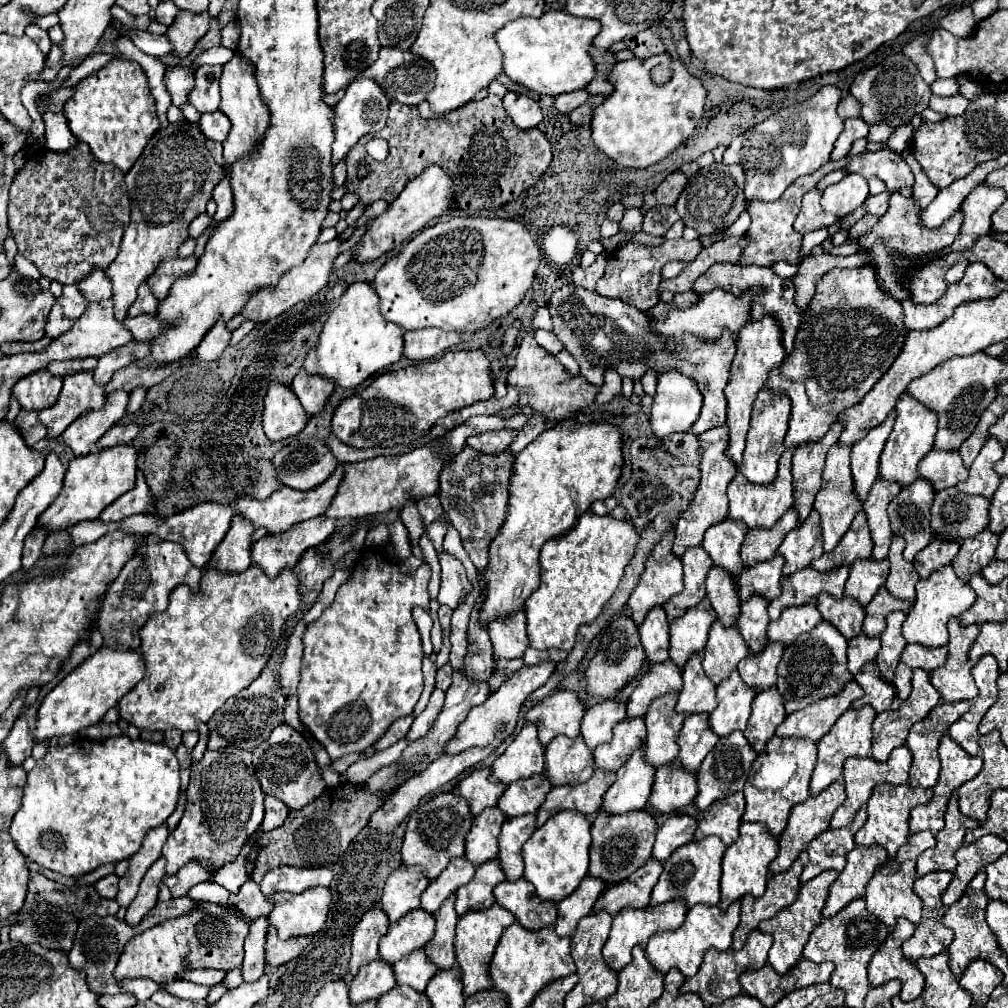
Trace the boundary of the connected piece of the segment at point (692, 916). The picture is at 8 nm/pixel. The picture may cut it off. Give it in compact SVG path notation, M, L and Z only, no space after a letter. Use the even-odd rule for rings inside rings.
M740 900L732 902L726 912L722 912L718 906L694 906L686 912L686 920L678 930L662 930L652 934L646 946L646 956L652 962L656 970L666 974L670 968L678 968L686 978L692 978L706 954L708 948L728 950L732 944L732 934L738 928L740 922Z

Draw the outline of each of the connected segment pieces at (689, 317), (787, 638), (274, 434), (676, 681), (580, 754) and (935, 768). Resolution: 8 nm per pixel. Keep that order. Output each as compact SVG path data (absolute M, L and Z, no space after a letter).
M754 288L754 290L748 290L742 298L736 298L734 294L730 292L724 292L724 290L712 290L708 294L702 294L700 302L686 308L686 310L678 310L676 306L672 306L672 302L664 304L664 302L658 302L652 310L648 310L654 318L654 324L652 328L658 330L660 334L666 334L670 338L676 338L680 340L686 332L690 334L696 334L700 338L706 338L706 340L714 340L722 334L722 328L728 326L734 334L738 334L738 330L750 320L750 304L752 304L752 296L758 294L760 288Z
M812 598L812 602L806 602L804 606L790 606L788 610L784 610L784 614L780 614L778 620L772 620L768 626L768 638L770 642L790 644L800 634L810 632L820 620L822 618L816 610L816 598Z
M272 384L264 400L264 432L270 440L284 440L306 428L308 414L296 394L282 384Z
M672 660L652 664L628 700L628 716L644 716L650 702L666 692L682 690L682 670Z
M556 736L546 746L544 776L554 786L586 782L592 774L594 774L594 758L592 758L592 750L586 746L584 738Z
M970 700L942 702L922 722L916 722L910 728L910 734L906 738L906 746L914 754L910 780L908 780L910 786L932 788L938 782L938 774L940 774L938 742L944 734L944 728L952 726L968 708L970 708Z

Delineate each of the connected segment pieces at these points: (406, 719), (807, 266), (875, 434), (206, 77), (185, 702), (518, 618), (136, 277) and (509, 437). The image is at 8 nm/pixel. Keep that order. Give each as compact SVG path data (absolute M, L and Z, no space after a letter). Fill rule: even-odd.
M414 714L398 718L398 720L388 728L388 732L374 744L374 748L376 748L376 750L384 750L384 748L390 748L392 744L396 744L398 740L402 740L402 738L408 734L412 722L414 722Z
M860 250L858 254L852 256L832 256L828 252L820 256L808 256L800 262L798 272L790 278L792 284L796 286L796 304L800 308L808 308L814 292L816 292L816 282L830 270L834 268L856 268L868 264L868 252Z
M892 410L880 426L872 428L868 436L856 442L856 446L852 446L850 462L852 462L852 474L854 474L854 490L860 500L866 500L872 482L876 482L878 478L880 450L884 450L884 442L892 432L894 418L896 418L896 410Z
M200 66L200 68L196 68L196 72L194 72L196 84L194 84L194 90L188 94L188 102L198 112L218 110L220 74L222 74L222 66Z
M250 566L240 574L220 574L218 570L204 570L200 592L192 594L188 586L178 586L170 594L170 604L162 614L152 614L140 630L140 654L144 658L146 674L136 688L132 688L120 702L120 720L134 724L138 730L176 728L180 732L196 730L200 722L208 722L212 714L240 690L250 686L266 666L272 650L278 644L282 624L300 606L298 576L294 570L284 570L278 578L268 578L258 566Z
M518 610L504 618L496 618L488 624L488 628L490 628L490 638L494 644L496 660L502 662L502 660L524 656L524 650L528 648L524 610Z
M180 122L170 124L164 130L158 130L154 136L156 146L146 146L144 154L136 160L132 170L126 174L126 186L130 194L130 224L124 230L120 254L116 260L108 266L106 276L112 280L112 302L116 306L116 320L122 322L126 318L126 308L136 300L138 286L156 270L156 266L162 260L176 258L178 246L188 238L188 226L190 222L206 212L206 204L210 200L210 194L216 184L226 176L226 170L214 162L212 154L206 148L206 140L202 138L202 132L198 124Z
M501 429L470 436L466 440L466 444L472 446L474 450L478 450L478 452L484 452L484 454L498 454L502 450L507 450L515 437L515 431Z

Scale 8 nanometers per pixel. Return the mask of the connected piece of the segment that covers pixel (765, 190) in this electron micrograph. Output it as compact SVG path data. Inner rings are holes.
M824 86L812 98L778 110L772 118L756 124L750 132L732 140L724 152L724 164L740 164L746 172L746 200L778 200L782 192L804 174L816 172L830 162L834 142L844 130L844 120L836 114L842 100L842 90L836 86ZM778 144L778 148L776 148Z

